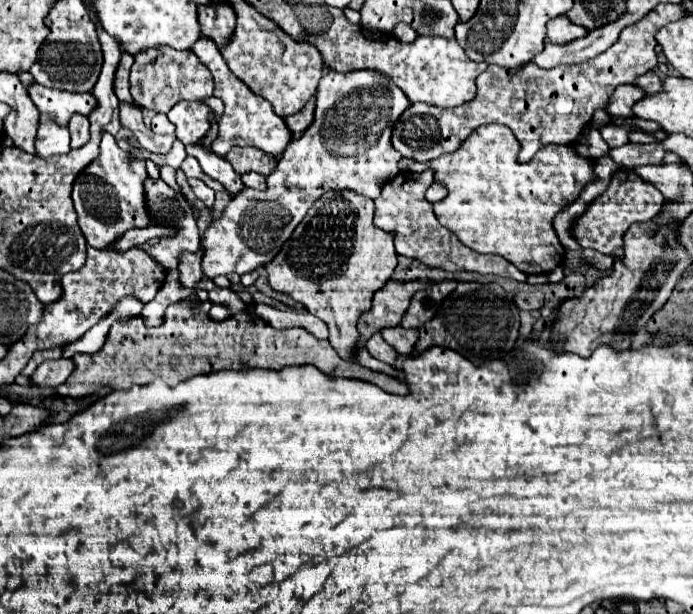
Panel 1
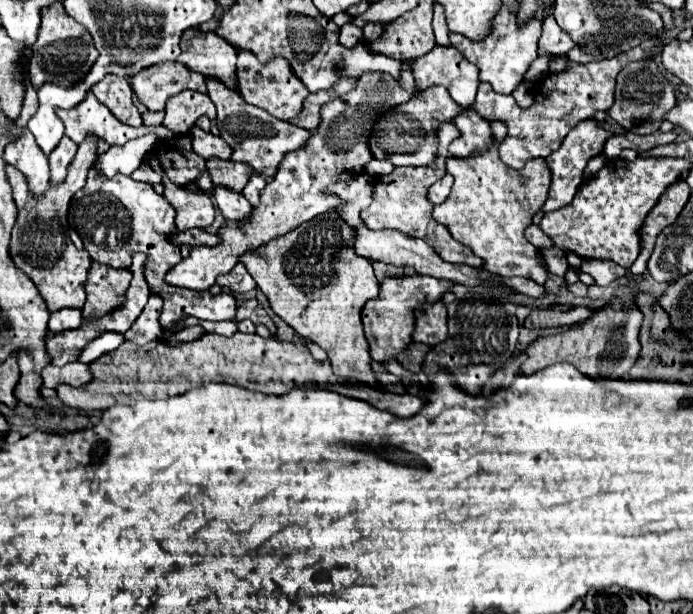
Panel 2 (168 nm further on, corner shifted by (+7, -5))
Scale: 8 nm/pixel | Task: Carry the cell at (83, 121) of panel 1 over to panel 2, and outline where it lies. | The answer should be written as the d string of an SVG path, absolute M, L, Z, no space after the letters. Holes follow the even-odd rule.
M64 136L60 140L60 144L54 148L54 152L48 156L50 172L52 172L52 176L50 176L52 184L60 184L66 178L66 166L72 162L76 148L78 148L78 144L72 142L68 136Z

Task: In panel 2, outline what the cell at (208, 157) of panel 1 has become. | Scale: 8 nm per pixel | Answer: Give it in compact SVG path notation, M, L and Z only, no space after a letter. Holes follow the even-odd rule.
M214 186L214 198L226 220L248 220L252 206L240 192L230 192L230 188Z

